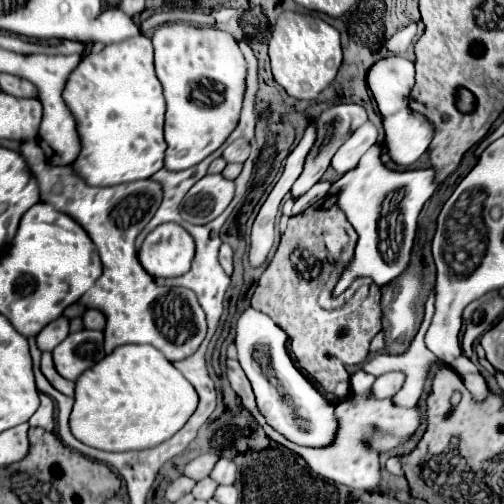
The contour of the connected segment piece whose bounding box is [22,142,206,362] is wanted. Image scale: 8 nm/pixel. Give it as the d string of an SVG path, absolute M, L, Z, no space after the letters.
M24 142L22 156L38 178L42 202L50 202L60 212L72 216L88 232L98 250L102 274L94 282L94 288L82 294L78 304L96 308L106 316L106 354L122 344L150 344L170 362L192 356L206 336L206 316L196 300L196 294L188 288L160 288L156 280L140 266L134 246L136 236L150 222L152 214L162 202L160 184L154 180L136 180L110 188L94 188L78 178L70 166L48 164L38 142Z

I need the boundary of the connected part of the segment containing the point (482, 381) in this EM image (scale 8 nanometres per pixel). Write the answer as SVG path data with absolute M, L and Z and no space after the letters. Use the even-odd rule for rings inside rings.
M466 374L464 376L464 386L472 394L474 402L484 402L490 396L490 388L488 388L486 378L482 374Z

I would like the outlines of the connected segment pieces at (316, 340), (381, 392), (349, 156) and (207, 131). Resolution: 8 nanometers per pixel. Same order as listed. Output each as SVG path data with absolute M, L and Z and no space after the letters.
M332 196L320 198L318 202L320 204L312 204L302 214L288 220L274 260L258 280L256 292L252 296L252 308L268 314L288 334L298 366L324 392L342 400L348 396L350 388L346 386L346 366L362 364L368 356L370 340L380 332L380 288L370 282L366 290L360 288L338 310L322 310L318 306L318 296L314 294L320 294L324 280L332 270L332 264L326 256L322 224L328 222L326 216L332 214L330 210L338 210L334 208Z
M390 372L390 374L384 374L384 376L378 376L376 380L374 380L374 384L372 384L372 388L370 388L370 396L372 398L390 398L390 396L394 396L398 390L400 390L400 386L402 386L402 382L404 382L404 376L400 374L400 372Z
M368 120L366 124L362 124L336 152L334 158L334 168L338 174L346 174L348 170L352 170L352 166L356 166L362 158L362 154L374 146L378 140L378 128Z
M184 22L160 26L154 36L154 62L166 96L166 154L164 168L178 172L192 168L230 136L242 108L246 62L236 40L216 28L196 28Z

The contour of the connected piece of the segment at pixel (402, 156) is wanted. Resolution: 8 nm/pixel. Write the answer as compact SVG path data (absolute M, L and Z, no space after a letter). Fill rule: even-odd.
M410 108L384 118L384 130L388 154L398 166L414 164L428 150L434 136L432 122Z

